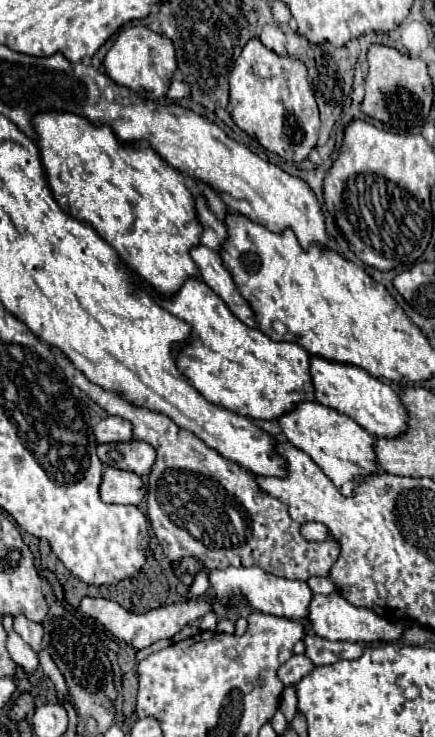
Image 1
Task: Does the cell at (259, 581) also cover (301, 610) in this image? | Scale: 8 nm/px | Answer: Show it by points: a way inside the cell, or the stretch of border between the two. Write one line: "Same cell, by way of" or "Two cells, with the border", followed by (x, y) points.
Same cell, by way of (300, 609)

